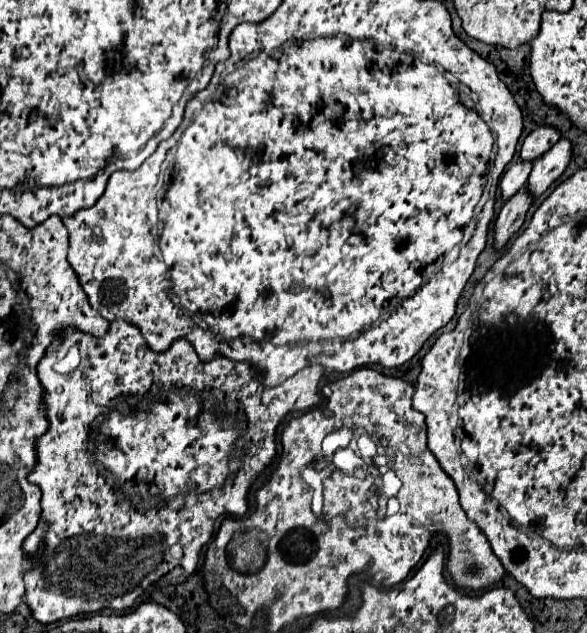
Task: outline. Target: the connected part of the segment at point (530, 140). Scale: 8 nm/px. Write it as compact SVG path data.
M542 125L538 129L534 129L526 139L524 139L524 145L522 145L522 151L520 151L520 159L538 159L544 151L548 151L556 141L560 139L560 131L552 125Z

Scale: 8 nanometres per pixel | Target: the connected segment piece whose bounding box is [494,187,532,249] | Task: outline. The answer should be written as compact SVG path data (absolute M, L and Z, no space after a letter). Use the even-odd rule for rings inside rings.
M522 187L512 199L504 203L494 227L494 245L498 249L502 249L506 241L522 227L530 203L532 203L532 193L528 191L528 187Z

